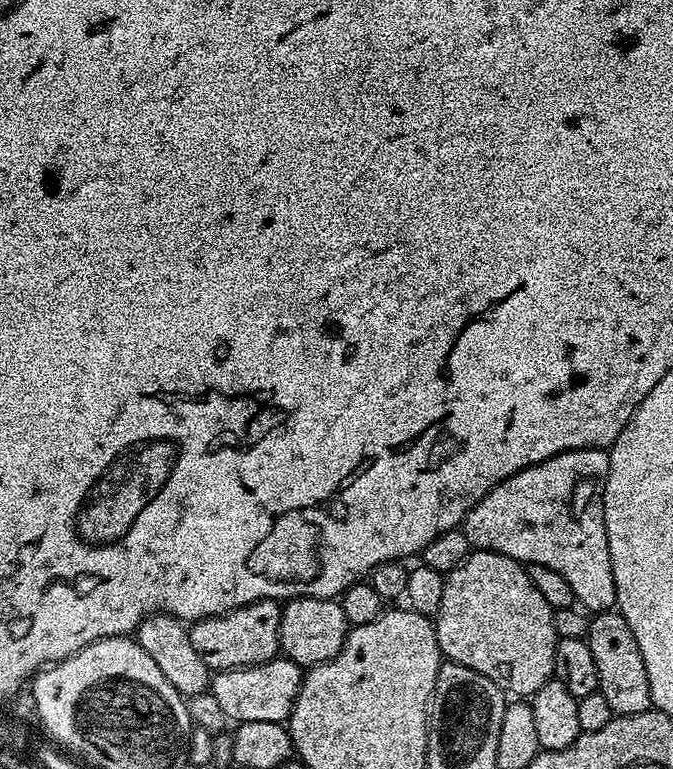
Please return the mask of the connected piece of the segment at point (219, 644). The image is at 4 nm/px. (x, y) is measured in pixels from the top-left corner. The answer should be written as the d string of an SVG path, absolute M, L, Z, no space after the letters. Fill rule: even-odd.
M259 600L217 616L197 620L188 628L194 651L210 670L225 672L231 668L249 668L277 659L280 652L281 601Z

